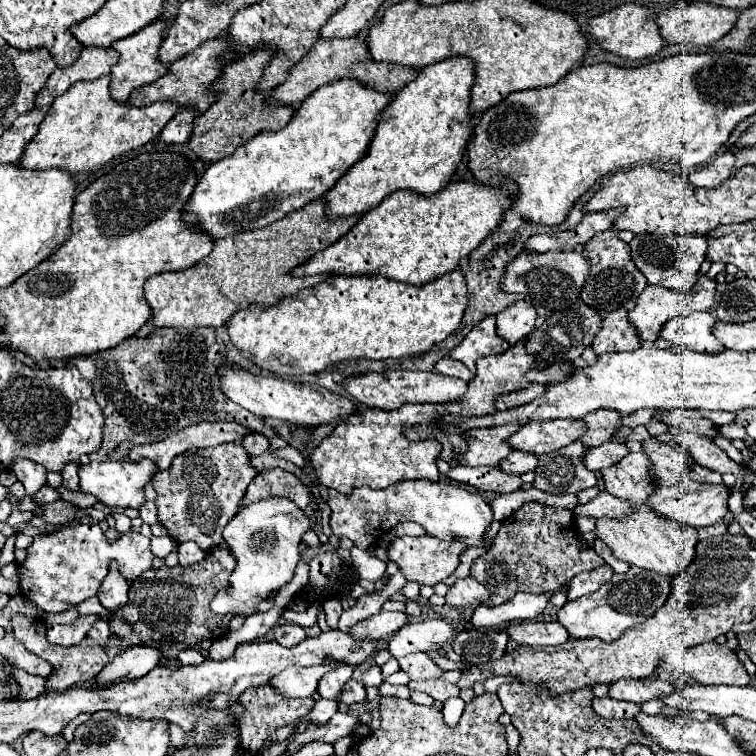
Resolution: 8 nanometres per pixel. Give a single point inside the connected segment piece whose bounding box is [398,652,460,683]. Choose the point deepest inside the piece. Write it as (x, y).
(418, 665)

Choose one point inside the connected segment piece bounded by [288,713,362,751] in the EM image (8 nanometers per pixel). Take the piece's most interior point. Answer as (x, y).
(341, 725)

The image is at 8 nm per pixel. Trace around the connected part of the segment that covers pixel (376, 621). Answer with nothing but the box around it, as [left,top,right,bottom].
[350,611,408,641]

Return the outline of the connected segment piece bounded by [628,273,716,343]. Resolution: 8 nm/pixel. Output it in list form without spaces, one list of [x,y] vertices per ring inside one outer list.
[[[700,273],[694,289],[690,289],[688,293],[672,293],[672,289],[664,289],[658,285],[646,285],[646,289],[640,293],[640,297],[636,301],[636,307],[632,311],[628,311],[628,319],[638,329],[640,339],[644,343],[650,343],[650,341],[658,339],[658,333],[668,319],[686,317],[694,311],[708,311],[714,305],[714,295],[716,295],[716,281],[710,279],[706,273]]]

